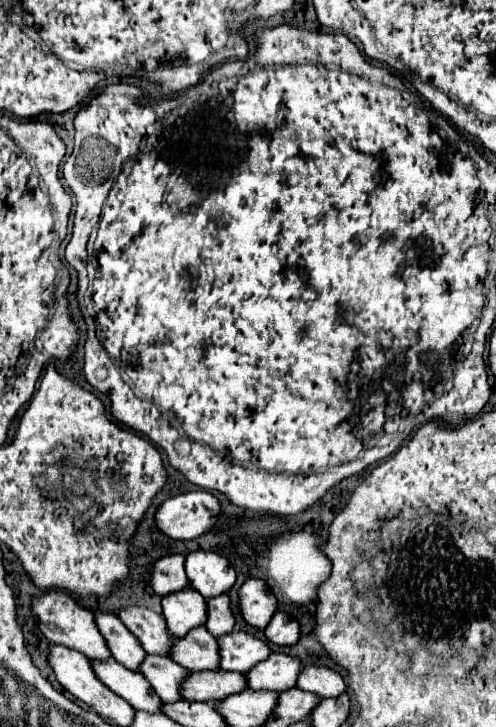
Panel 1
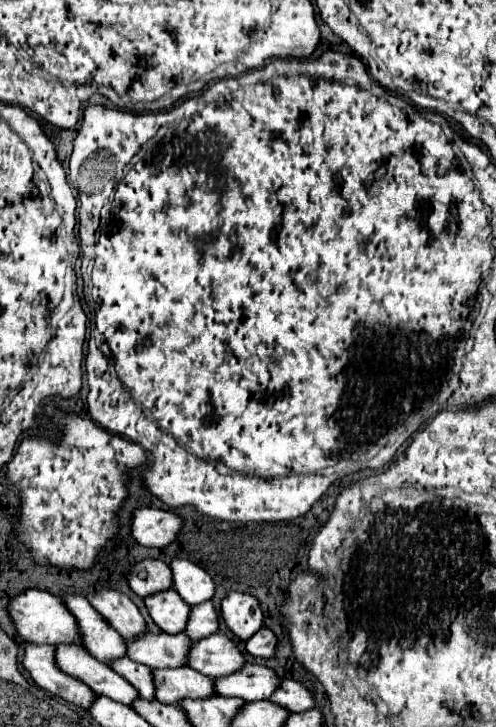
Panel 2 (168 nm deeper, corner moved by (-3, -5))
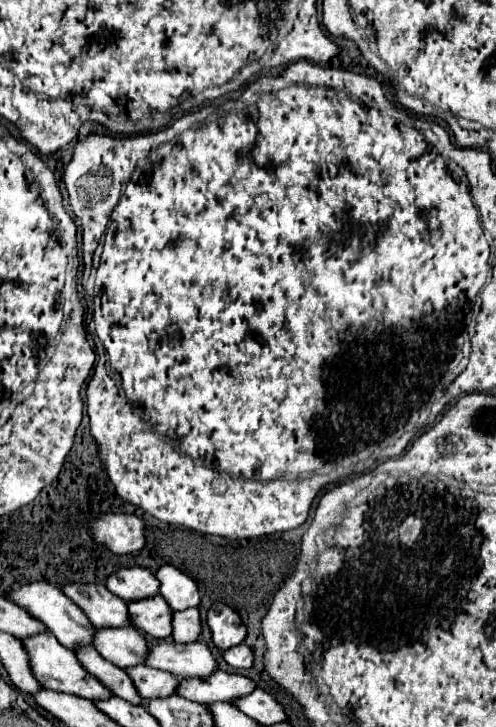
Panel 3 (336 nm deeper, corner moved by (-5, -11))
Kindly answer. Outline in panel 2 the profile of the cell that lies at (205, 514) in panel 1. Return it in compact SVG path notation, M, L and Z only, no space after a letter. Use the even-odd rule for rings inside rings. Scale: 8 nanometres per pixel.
M145 506L135 510L131 534L141 546L165 548L177 540L183 526L185 520L179 514Z

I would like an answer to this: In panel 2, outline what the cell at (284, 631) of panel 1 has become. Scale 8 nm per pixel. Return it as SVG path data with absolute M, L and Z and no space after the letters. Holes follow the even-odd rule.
M267 626L261 628L257 634L253 634L247 640L247 652L253 654L253 656L259 656L259 658L271 658L271 656L275 656L277 646L279 646L279 638Z

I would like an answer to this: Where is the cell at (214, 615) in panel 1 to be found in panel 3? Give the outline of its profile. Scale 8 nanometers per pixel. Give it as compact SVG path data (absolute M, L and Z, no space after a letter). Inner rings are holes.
M187 608L183 612L173 612L173 640L187 644L195 642L201 636L201 624L199 624L199 610L197 608Z

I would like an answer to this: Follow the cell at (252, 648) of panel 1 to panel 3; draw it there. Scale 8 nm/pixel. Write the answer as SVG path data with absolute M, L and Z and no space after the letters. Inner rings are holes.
M203 642L153 644L147 652L145 666L171 672L177 678L205 678L217 670L217 660Z

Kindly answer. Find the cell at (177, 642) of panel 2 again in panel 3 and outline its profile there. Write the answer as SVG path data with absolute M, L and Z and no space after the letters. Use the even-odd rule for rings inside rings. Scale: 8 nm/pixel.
M121 626L95 630L93 648L111 664L119 668L129 668L145 662L149 644L137 628Z

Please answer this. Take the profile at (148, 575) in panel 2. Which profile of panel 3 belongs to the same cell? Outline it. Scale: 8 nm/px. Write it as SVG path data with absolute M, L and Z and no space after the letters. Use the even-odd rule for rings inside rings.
M119 568L107 578L107 590L123 598L125 602L141 600L159 594L159 582L147 568Z

